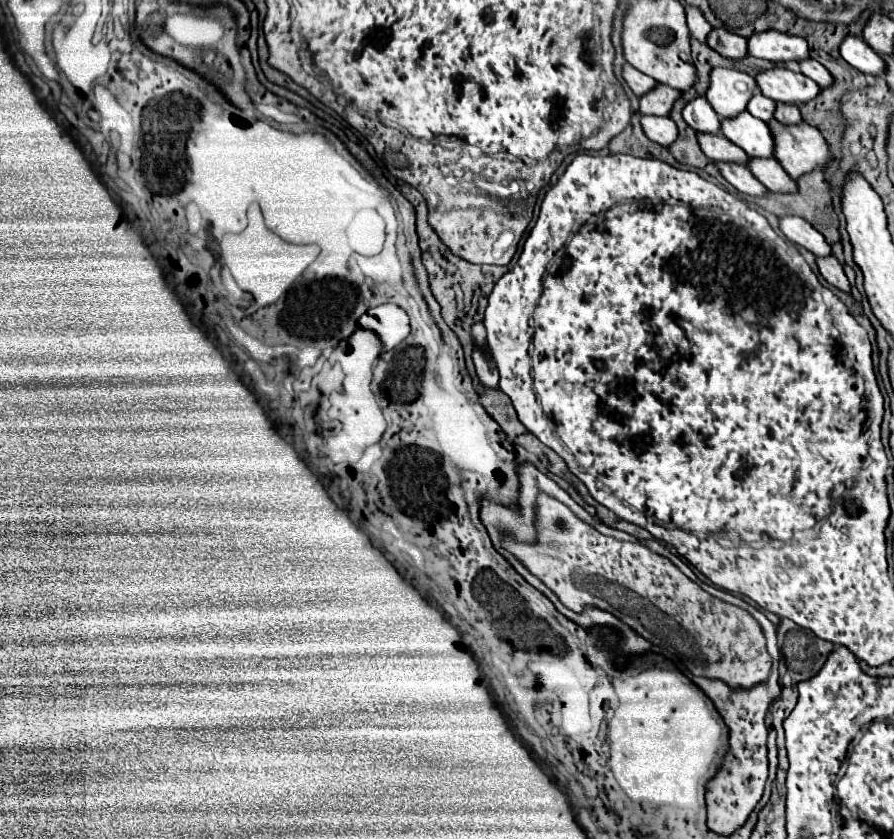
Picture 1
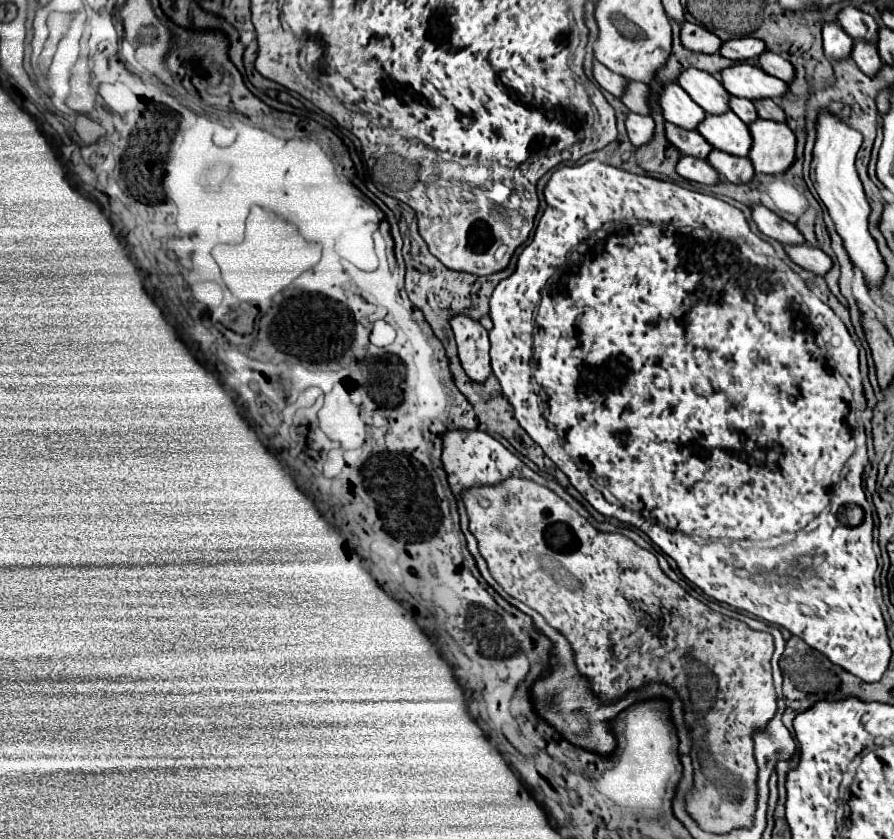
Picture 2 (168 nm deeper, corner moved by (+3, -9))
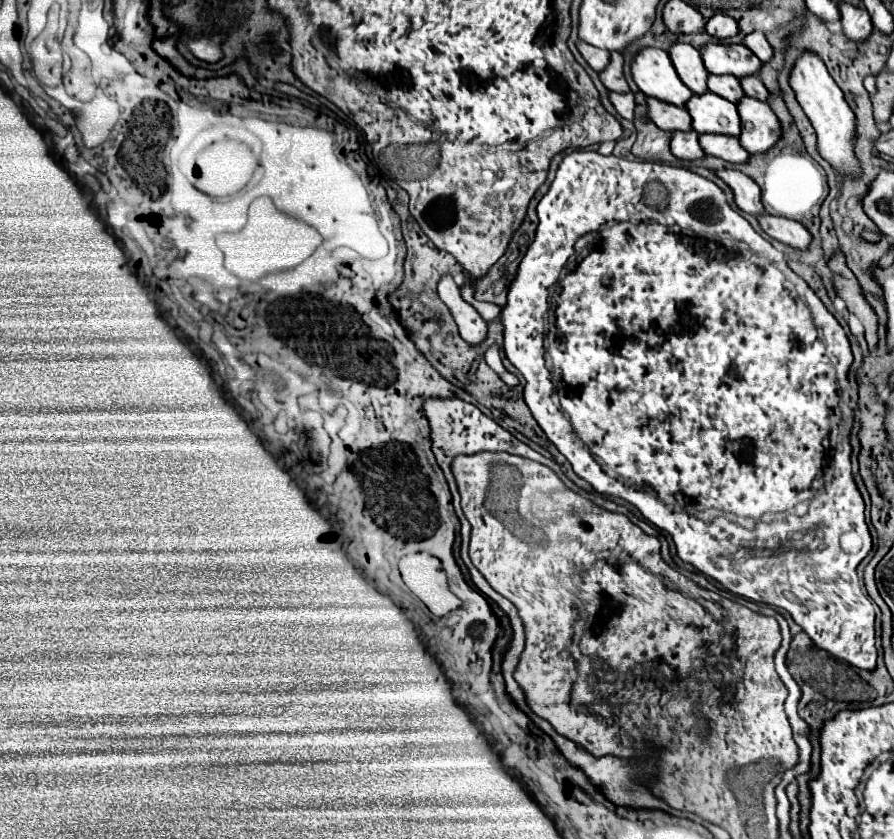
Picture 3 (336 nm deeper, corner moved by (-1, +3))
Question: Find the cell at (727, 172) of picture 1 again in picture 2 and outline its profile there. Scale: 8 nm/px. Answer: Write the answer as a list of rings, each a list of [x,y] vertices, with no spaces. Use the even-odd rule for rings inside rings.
[[[681,155],[677,165],[675,165],[675,171],[689,179],[689,181],[697,181],[697,183],[707,183],[707,185],[713,185],[719,181],[719,173],[705,161],[705,159],[699,159],[699,157],[689,157],[689,155]]]

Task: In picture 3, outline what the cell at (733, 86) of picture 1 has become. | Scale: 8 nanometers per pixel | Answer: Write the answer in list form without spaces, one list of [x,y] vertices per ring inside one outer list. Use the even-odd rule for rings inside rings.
[[[677,43],[673,45],[673,49],[669,49],[669,57],[677,69],[677,75],[681,77],[681,81],[685,81],[685,85],[689,85],[689,89],[693,89],[693,93],[701,95],[709,91],[707,89],[709,71],[705,69],[701,53],[695,47]]]

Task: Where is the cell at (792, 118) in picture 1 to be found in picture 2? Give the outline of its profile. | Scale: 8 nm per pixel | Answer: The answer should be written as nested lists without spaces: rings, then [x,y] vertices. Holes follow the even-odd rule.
[[[771,99],[753,101],[753,105],[755,105],[755,109],[757,109],[757,113],[759,113],[761,119],[773,119],[773,121],[779,121],[779,123],[785,121],[783,109],[781,109],[777,103],[773,103]]]

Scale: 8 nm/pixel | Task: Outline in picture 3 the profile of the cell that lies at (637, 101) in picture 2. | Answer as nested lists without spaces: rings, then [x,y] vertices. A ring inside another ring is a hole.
[[[611,53],[611,63],[607,65],[607,69],[603,73],[599,73],[603,85],[609,91],[619,91],[619,93],[631,91],[627,85],[627,79],[623,75],[623,63],[625,63],[625,59],[621,53]]]

